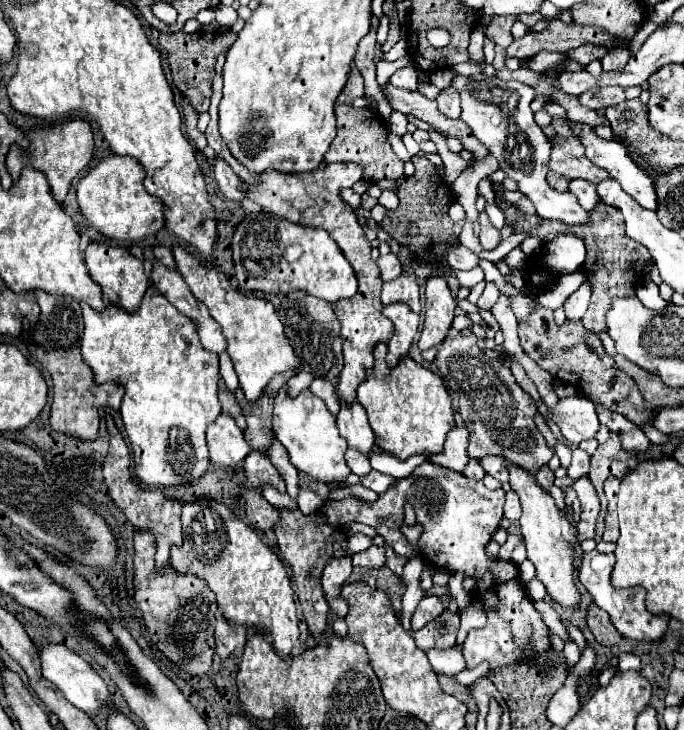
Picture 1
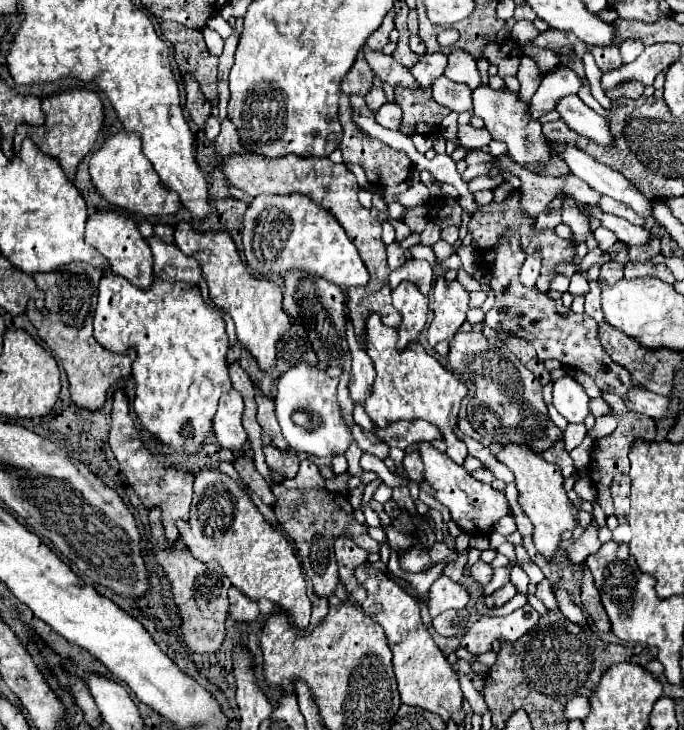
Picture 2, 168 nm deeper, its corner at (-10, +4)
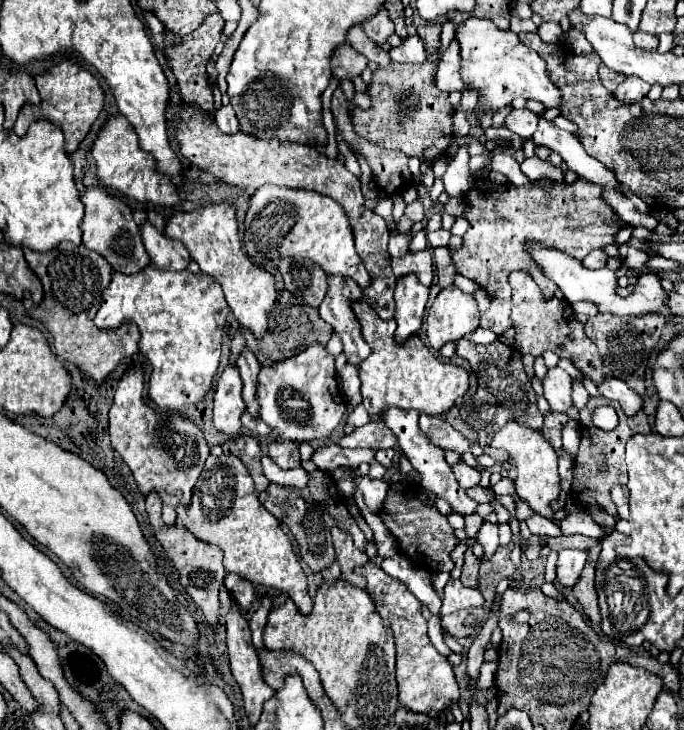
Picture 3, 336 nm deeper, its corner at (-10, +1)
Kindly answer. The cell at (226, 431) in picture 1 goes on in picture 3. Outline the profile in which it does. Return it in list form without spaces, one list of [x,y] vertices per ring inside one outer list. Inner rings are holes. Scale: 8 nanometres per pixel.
[[[226,365],[222,375],[218,377],[218,385],[214,391],[214,427],[226,437],[240,435],[240,417],[244,411],[246,403],[242,399],[242,379],[238,367]]]

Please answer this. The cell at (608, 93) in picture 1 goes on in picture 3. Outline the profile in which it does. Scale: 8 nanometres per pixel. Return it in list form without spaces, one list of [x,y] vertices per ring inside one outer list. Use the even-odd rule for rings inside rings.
[[[632,75],[632,77],[626,77],[626,79],[616,87],[614,97],[616,97],[618,101],[622,101],[622,103],[634,103],[634,101],[644,99],[644,97],[648,95],[648,91],[650,91],[650,85],[642,83],[642,79],[634,79],[634,75]]]

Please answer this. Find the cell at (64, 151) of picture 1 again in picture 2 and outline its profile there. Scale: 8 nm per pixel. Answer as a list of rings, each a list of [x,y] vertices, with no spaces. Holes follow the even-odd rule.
[[[72,86],[72,88],[56,92],[54,96],[42,98],[42,110],[46,114],[44,124],[40,124],[40,126],[28,126],[28,124],[18,126],[18,130],[14,134],[14,152],[20,150],[20,142],[24,138],[32,138],[34,144],[44,154],[50,154],[50,156],[58,158],[66,176],[70,180],[74,180],[76,166],[92,150],[92,146],[94,146],[94,142],[100,134],[100,126],[102,126],[102,120],[104,120],[104,106],[102,106],[96,92]]]

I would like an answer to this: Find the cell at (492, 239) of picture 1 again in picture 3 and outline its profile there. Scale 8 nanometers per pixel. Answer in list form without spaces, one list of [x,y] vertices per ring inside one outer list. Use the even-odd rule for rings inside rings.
[[[512,271],[508,277],[508,283],[512,287],[512,327],[516,329],[514,335],[514,347],[520,353],[528,355],[542,355],[546,351],[556,353],[560,359],[570,359],[586,377],[590,377],[596,385],[606,379],[604,375],[604,363],[598,353],[598,347],[584,335],[584,327],[580,321],[574,319],[574,312],[565,299],[544,299],[534,279],[528,275],[528,271]]]

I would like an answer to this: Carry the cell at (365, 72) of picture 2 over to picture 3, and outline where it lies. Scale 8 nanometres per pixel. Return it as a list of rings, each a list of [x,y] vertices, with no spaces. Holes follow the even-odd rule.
[[[348,43],[342,45],[332,57],[332,75],[336,81],[342,81],[342,79],[352,81],[360,77],[366,67],[368,67],[368,59],[358,51],[354,51],[354,47],[350,47]]]

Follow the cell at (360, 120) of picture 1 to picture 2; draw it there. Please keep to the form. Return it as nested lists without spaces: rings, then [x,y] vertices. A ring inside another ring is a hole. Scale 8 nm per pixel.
[[[342,94],[340,96],[340,102],[338,102],[338,120],[344,128],[344,136],[338,144],[338,148],[342,150],[342,156],[344,156],[344,162],[356,162],[364,168],[366,172],[366,178],[370,184],[374,186],[396,186],[400,182],[404,182],[410,172],[412,172],[412,162],[410,158],[406,156],[406,152],[400,152],[400,150],[392,150],[390,146],[386,146],[384,142],[376,140],[376,138],[370,138],[368,134],[364,134],[362,130],[358,130],[352,122],[352,116],[350,116],[350,104],[348,104],[348,96]]]

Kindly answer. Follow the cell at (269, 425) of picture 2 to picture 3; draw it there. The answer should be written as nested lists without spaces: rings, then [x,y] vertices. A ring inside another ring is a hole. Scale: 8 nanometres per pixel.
[[[244,349],[242,355],[238,357],[238,369],[240,369],[240,377],[244,381],[244,401],[248,407],[248,413],[258,419],[260,417],[260,405],[256,401],[256,389],[258,389],[258,373],[260,373],[260,365],[258,359]]]

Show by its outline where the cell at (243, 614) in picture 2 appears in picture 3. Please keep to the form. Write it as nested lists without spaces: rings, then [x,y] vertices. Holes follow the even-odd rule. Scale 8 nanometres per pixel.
[[[228,573],[224,579],[224,587],[230,591],[232,599],[236,601],[236,605],[244,611],[248,611],[252,607],[254,601],[254,587],[250,583],[246,583],[244,579],[238,579],[238,575]]]

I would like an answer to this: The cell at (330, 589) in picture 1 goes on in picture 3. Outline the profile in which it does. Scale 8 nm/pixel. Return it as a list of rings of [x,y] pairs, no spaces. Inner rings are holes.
[[[338,527],[332,529],[332,543],[334,543],[334,549],[336,549],[336,559],[340,563],[344,581],[358,587],[358,589],[366,589],[366,579],[356,575],[356,567],[366,565],[368,555],[364,551],[356,549],[354,543],[352,543],[352,537],[344,531],[340,531]]]

